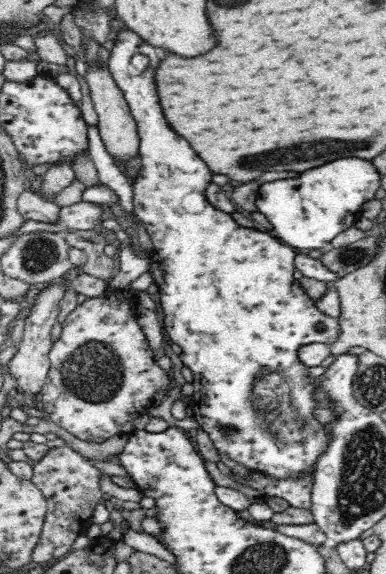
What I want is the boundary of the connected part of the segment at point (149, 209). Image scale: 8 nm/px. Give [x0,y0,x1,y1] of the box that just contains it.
[106,25,341,478]

